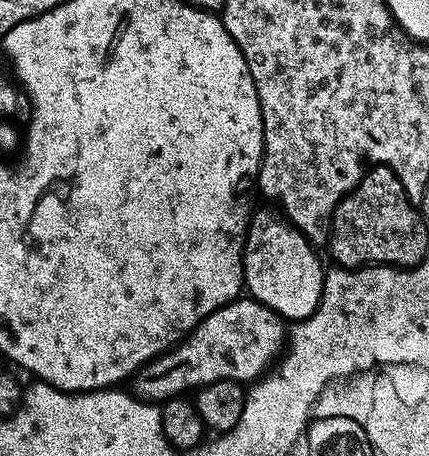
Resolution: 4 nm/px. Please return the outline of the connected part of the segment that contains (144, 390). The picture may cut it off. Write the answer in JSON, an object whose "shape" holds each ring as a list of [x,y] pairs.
{"shape":[[[253,299],[230,301],[137,374],[137,396],[151,403],[165,403],[186,395],[189,389],[197,391],[217,381],[257,382],[275,364],[287,341],[287,322],[273,309]]]}

